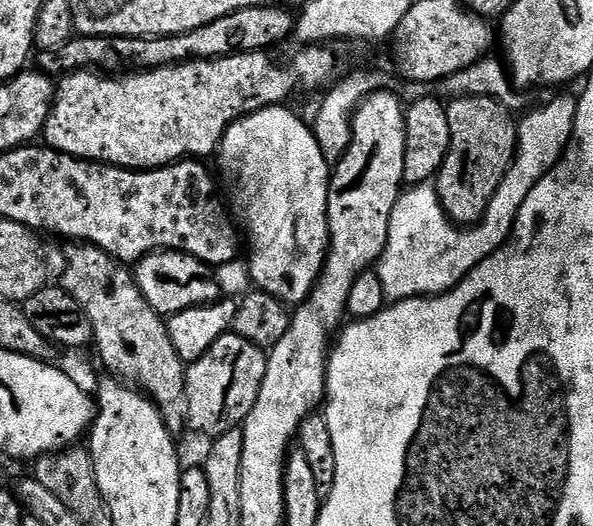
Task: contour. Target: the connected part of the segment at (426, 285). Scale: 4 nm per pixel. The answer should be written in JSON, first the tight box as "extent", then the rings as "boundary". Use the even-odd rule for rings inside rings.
{"extent":[374,95,576,300],"boundary":[[[560,95],[553,103],[537,111],[529,110],[523,116],[525,119],[519,120],[516,157],[479,223],[467,229],[453,223],[440,203],[435,182],[417,183],[401,194],[390,217],[384,252],[374,267],[376,276],[382,281],[385,300],[445,295],[447,291],[453,291],[481,261],[508,242],[518,209],[522,209],[522,201],[526,201],[530,189],[534,189],[540,178],[559,161],[572,139],[576,104],[573,96],[571,99],[568,95]]]}

